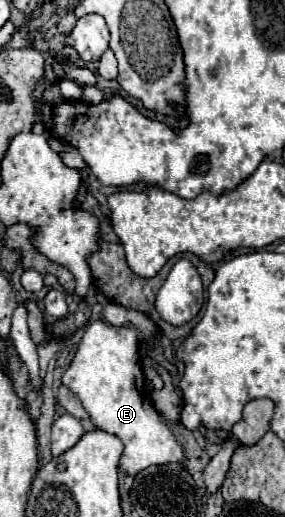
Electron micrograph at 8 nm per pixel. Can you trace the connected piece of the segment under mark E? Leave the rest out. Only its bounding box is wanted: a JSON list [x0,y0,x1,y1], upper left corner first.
[63,320,183,474]

